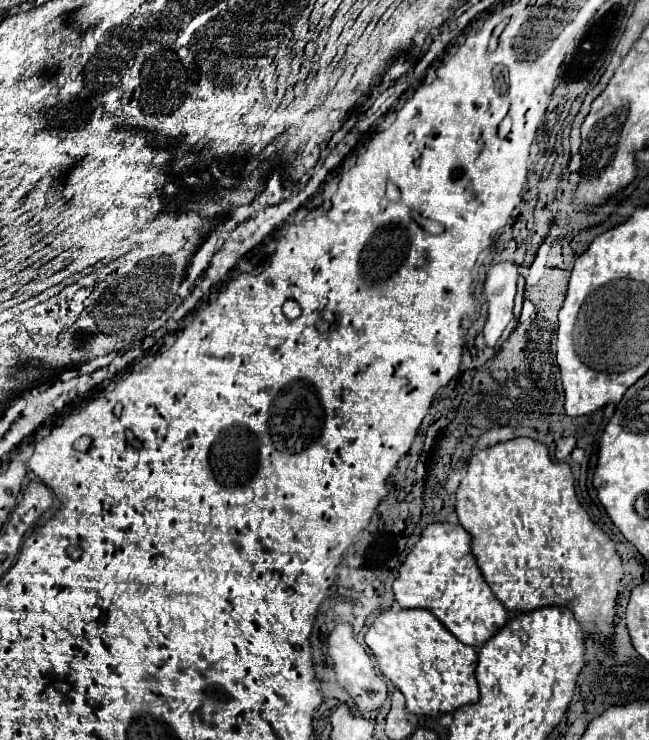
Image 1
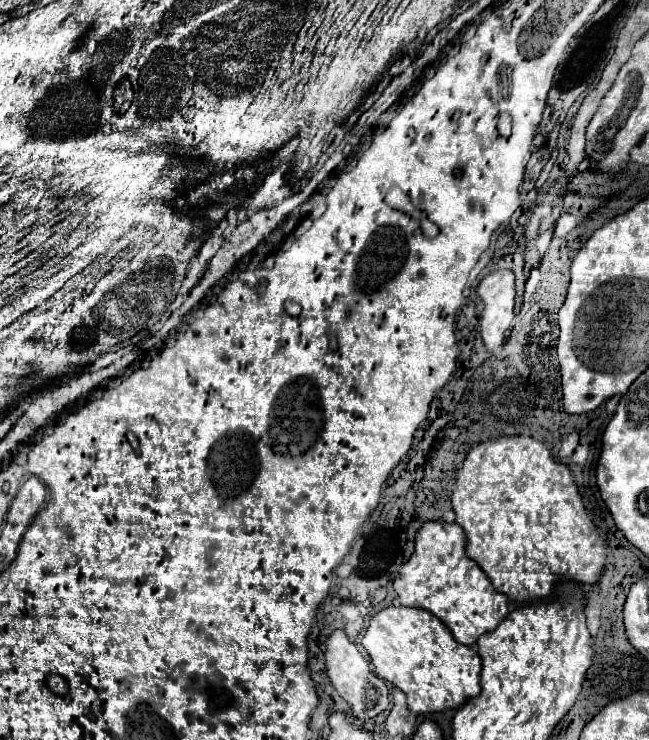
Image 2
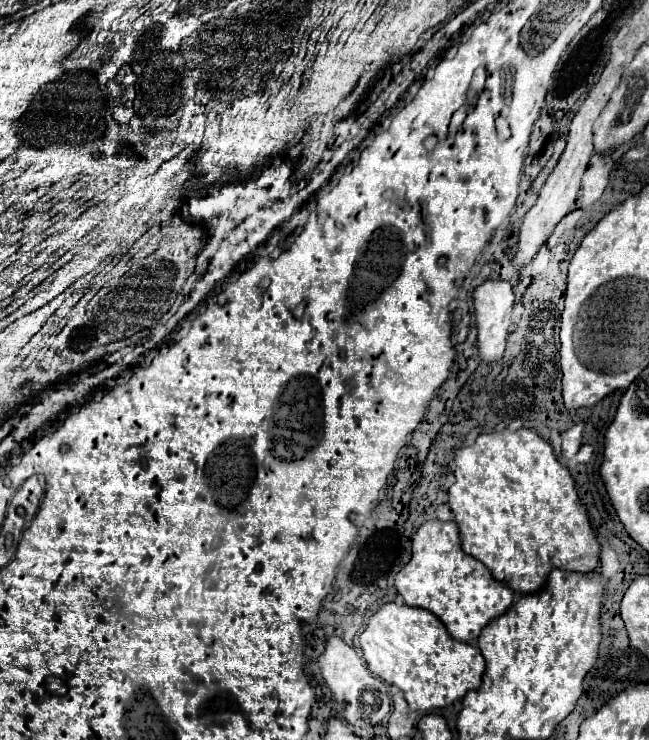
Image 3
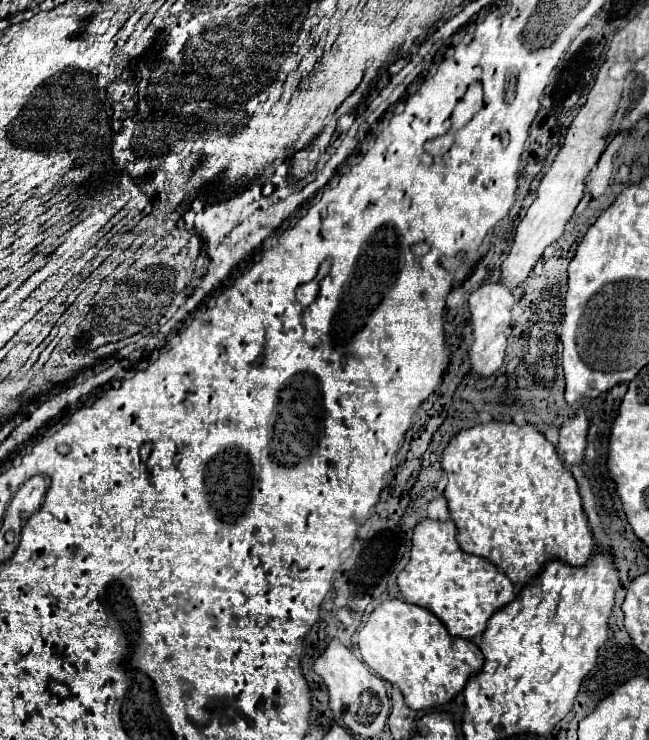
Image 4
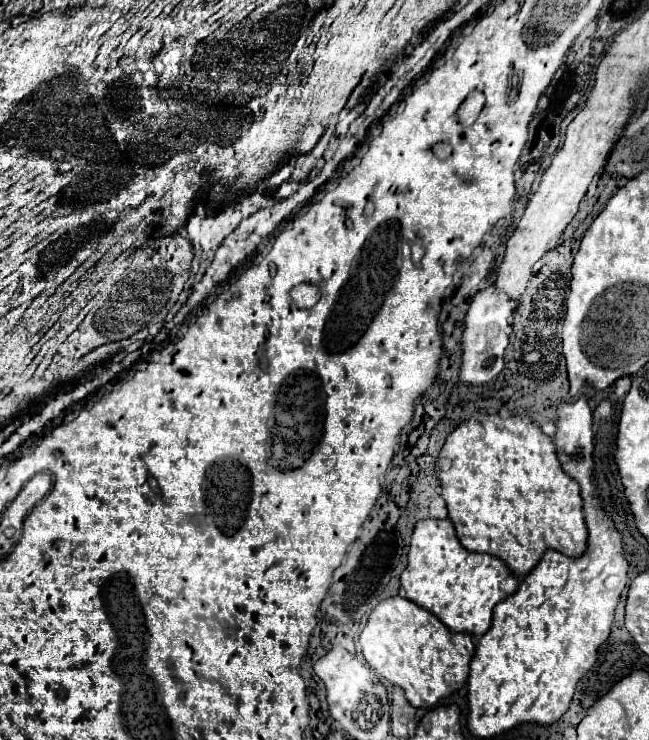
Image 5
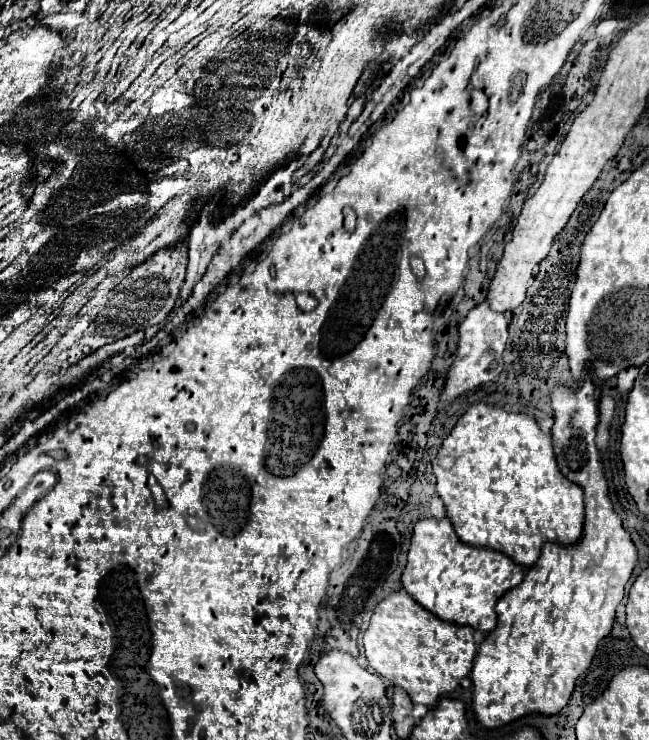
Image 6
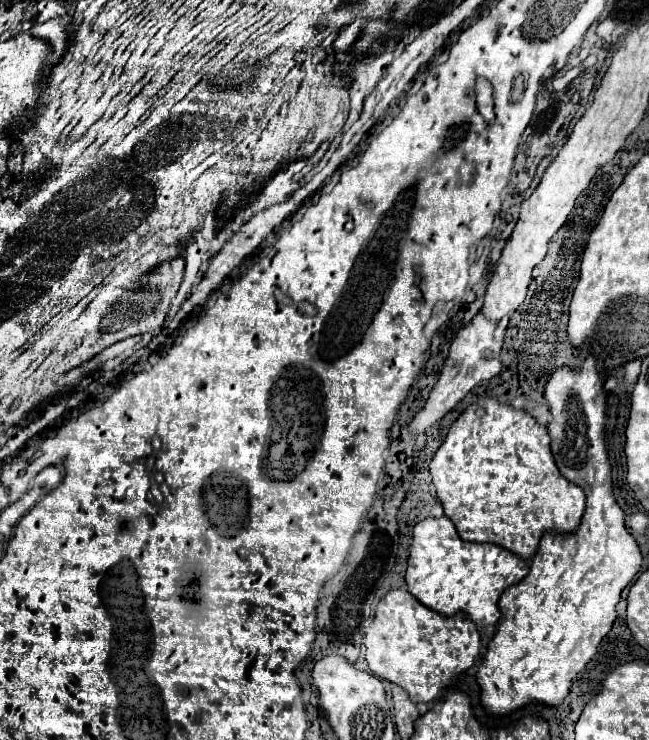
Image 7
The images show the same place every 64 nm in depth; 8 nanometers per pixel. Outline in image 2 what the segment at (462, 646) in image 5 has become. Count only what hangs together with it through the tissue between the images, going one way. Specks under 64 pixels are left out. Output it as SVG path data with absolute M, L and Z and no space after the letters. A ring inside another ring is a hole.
M386 606L372 616L362 646L370 656L374 672L400 688L408 698L408 708L416 714L442 712L462 706L468 698L480 694L480 656L454 640L450 630L428 610Z

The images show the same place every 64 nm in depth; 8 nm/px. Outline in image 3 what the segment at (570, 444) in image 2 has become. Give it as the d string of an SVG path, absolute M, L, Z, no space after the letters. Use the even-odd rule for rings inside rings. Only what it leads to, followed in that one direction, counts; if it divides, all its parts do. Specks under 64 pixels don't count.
M584 422L574 424L572 428L568 428L566 432L562 432L562 456L566 460L574 458L582 446L582 430L584 430Z

